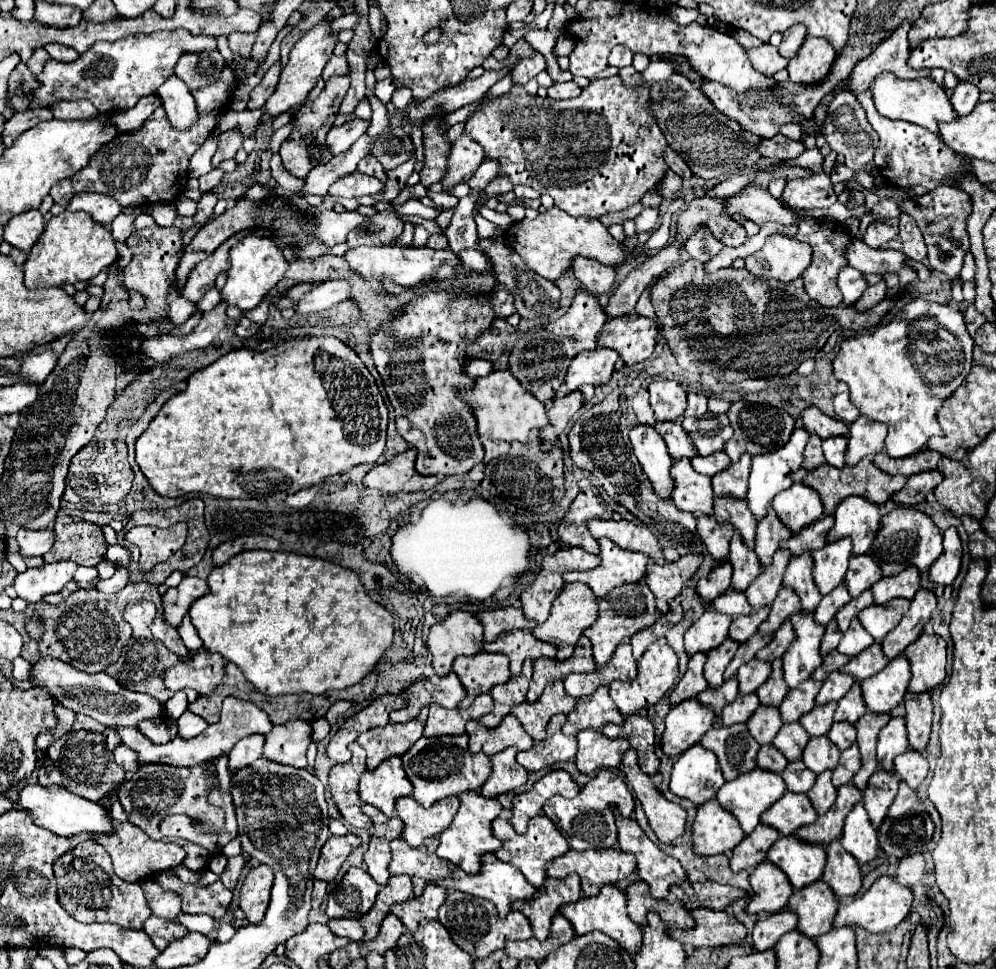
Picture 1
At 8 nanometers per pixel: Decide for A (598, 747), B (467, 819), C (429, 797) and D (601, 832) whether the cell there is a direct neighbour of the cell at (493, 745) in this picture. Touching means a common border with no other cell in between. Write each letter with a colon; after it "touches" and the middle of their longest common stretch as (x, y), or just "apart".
A: apart
B: apart
C: touches (475, 752)
D: apart

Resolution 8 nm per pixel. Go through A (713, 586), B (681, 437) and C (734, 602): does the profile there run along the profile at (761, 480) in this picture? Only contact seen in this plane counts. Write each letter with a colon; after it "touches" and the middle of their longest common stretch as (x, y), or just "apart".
A: apart
B: apart
C: apart

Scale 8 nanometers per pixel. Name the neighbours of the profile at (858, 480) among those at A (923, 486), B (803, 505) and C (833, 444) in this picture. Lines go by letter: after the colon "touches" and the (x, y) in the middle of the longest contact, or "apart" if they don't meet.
A: touches (900, 489)
B: touches (817, 495)
C: touches (834, 466)

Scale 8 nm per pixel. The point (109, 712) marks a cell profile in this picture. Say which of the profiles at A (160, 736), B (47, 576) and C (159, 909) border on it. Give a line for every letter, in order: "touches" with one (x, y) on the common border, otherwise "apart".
A: touches (150, 718)
B: apart
C: apart

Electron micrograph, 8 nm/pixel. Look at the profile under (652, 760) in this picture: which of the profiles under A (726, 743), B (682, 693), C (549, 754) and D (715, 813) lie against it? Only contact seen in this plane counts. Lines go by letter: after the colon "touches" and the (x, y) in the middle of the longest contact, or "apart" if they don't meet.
A: apart
B: apart
C: apart
D: apart

